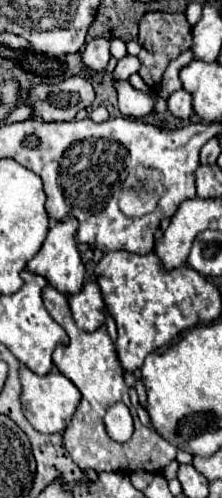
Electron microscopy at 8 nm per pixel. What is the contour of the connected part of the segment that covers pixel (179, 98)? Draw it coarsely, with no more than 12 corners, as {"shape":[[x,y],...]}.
{"shape":[[178,90],[168,98],[168,110],[186,120],[192,110],[192,96]]}

